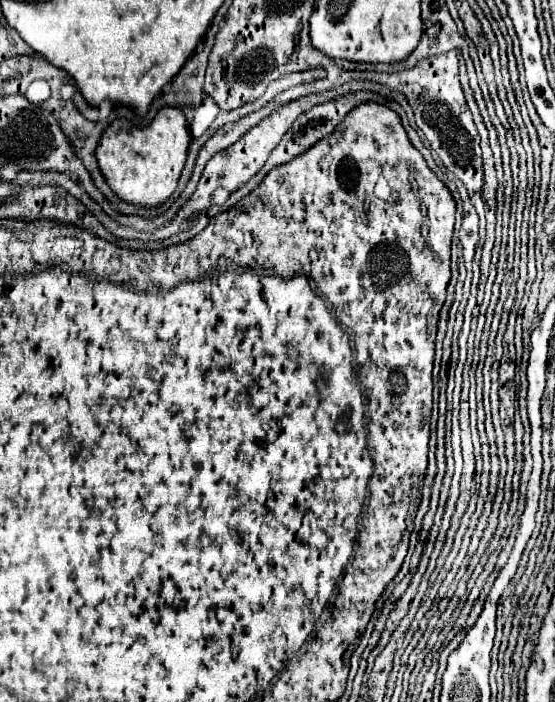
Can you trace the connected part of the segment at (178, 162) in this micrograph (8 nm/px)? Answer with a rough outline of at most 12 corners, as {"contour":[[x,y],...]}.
{"contour":[[165,106],[145,128],[103,130],[95,156],[117,198],[157,208],[191,134]]}

